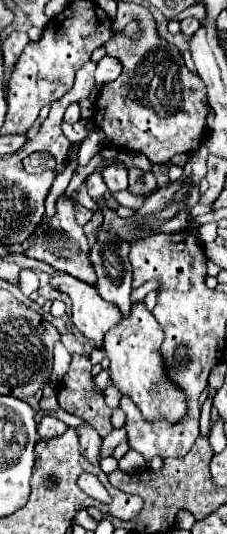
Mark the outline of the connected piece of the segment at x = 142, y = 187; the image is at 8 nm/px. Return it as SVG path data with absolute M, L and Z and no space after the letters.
M135 167L131 169L131 173L129 173L129 191L133 195L147 195L155 187L157 187L157 183L155 183L153 173L145 173L145 171L139 171Z

